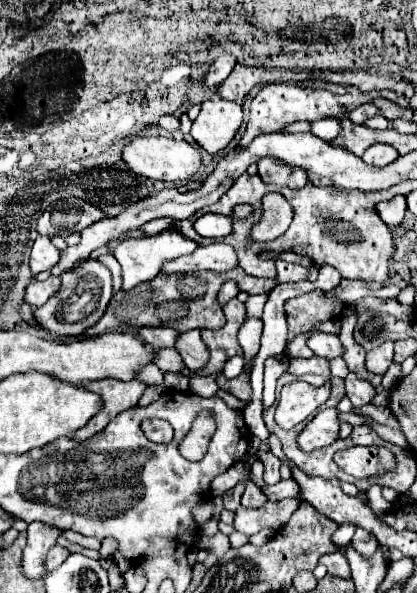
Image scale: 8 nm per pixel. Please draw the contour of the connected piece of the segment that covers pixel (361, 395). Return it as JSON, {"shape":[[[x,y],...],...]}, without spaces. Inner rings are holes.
{"shape":[[[349,372],[345,378],[345,390],[347,390],[347,398],[353,402],[355,408],[369,404],[377,394],[377,390],[371,382],[357,378],[357,374],[353,374],[353,372]]]}

